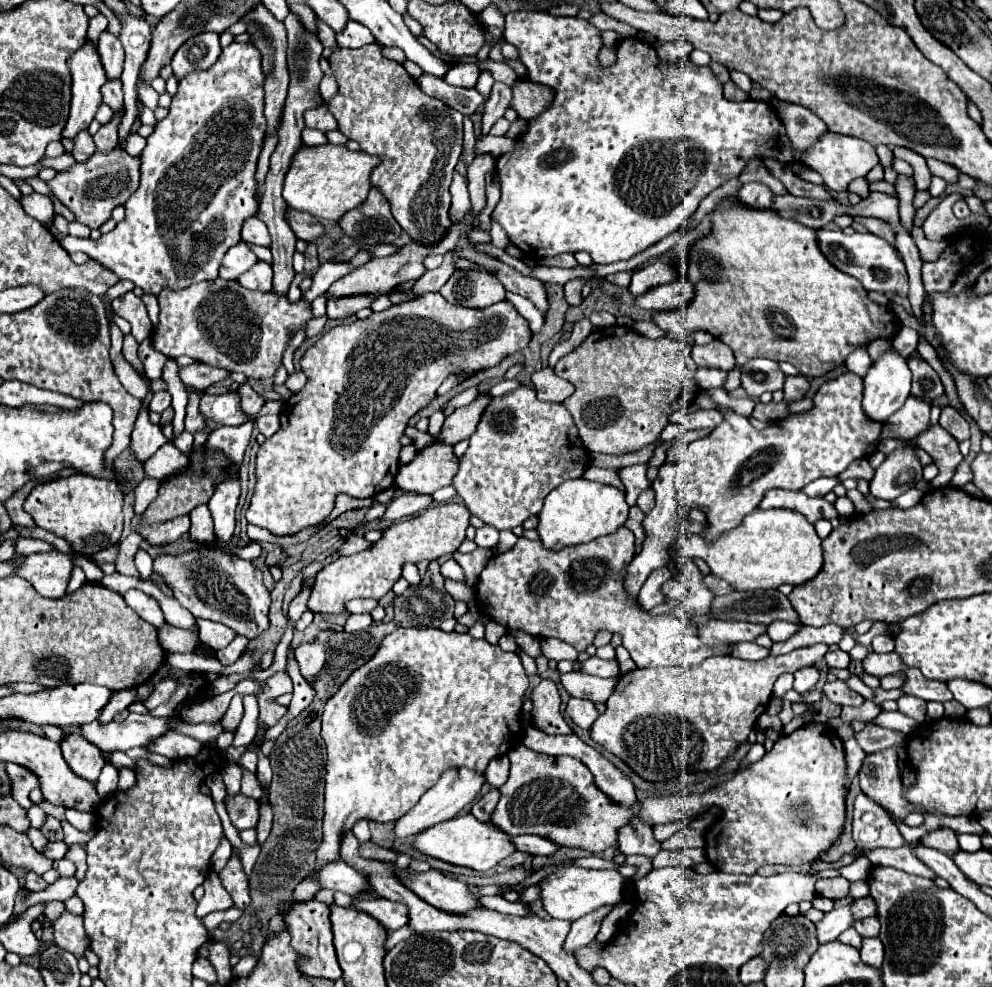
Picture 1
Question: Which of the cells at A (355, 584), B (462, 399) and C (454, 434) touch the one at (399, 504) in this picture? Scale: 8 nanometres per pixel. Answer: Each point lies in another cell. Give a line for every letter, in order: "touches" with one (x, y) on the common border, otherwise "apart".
A: touches (415, 514)
B: apart
C: apart

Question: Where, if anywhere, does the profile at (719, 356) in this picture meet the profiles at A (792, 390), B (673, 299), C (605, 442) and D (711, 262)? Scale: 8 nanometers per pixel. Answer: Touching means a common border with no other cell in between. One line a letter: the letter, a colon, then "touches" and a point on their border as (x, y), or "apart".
A: apart
B: apart
C: touches (692, 357)
D: touches (732, 352)

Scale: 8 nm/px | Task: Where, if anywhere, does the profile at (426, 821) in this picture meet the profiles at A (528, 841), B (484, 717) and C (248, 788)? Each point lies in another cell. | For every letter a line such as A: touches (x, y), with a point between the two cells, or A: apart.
A: apart
B: touches (435, 783)
C: apart

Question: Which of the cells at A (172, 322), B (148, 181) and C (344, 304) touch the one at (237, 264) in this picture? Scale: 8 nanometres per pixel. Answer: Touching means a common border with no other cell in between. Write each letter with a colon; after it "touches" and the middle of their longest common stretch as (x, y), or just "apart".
A: touches (227, 279)
B: touches (224, 255)
C: apart

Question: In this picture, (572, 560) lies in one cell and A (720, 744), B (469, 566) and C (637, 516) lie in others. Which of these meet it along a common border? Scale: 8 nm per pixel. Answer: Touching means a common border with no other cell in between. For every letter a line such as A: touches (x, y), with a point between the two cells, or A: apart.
A: touches (682, 665)
B: touches (482, 569)
C: touches (634, 538)

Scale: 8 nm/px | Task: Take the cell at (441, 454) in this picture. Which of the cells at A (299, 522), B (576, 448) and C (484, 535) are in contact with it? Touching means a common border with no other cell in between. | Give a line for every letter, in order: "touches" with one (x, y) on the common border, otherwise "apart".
A: touches (396, 475)
B: touches (455, 472)
C: apart

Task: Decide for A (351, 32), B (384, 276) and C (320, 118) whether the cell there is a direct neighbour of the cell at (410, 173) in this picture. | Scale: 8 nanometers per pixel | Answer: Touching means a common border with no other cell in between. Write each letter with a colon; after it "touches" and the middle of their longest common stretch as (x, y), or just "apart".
A: touches (356, 48)
B: touches (433, 244)
C: touches (332, 114)

